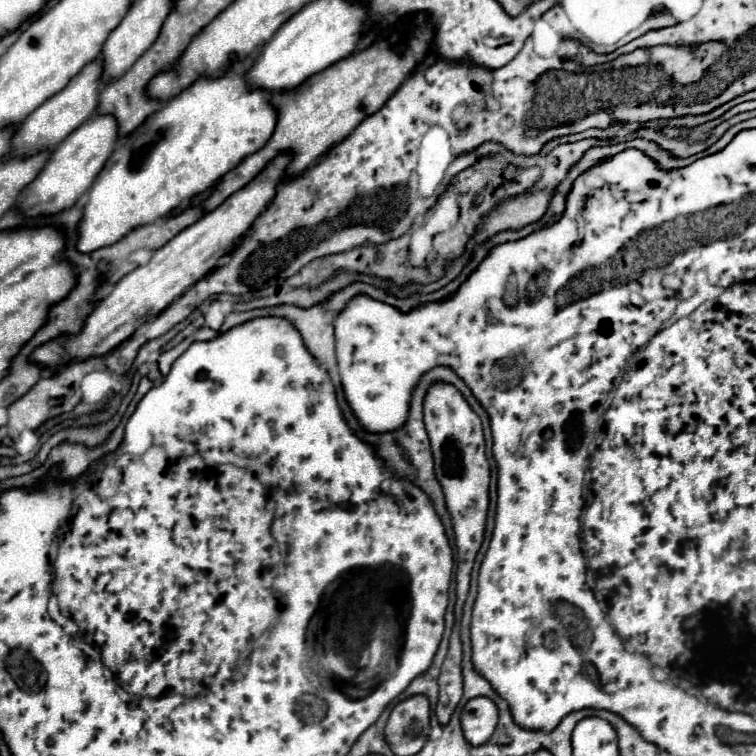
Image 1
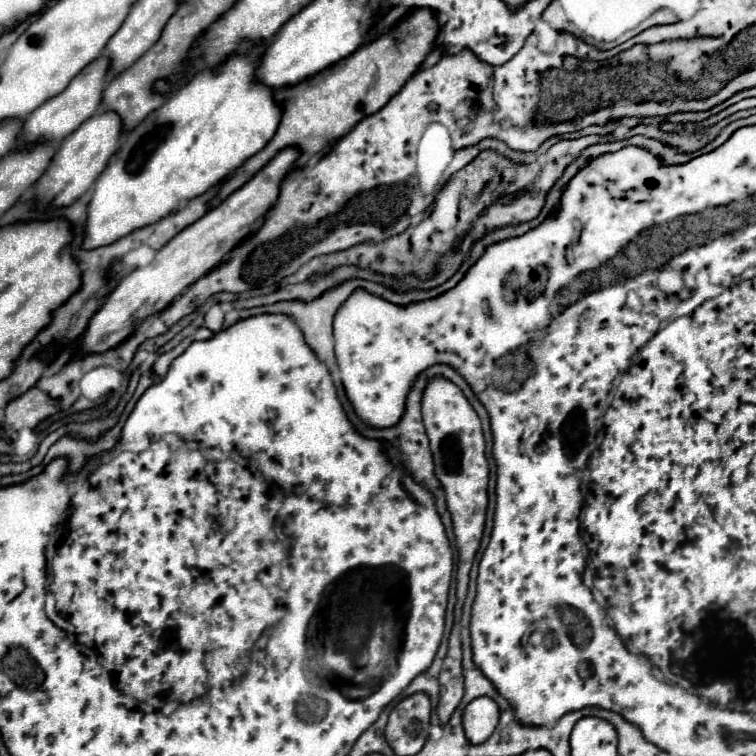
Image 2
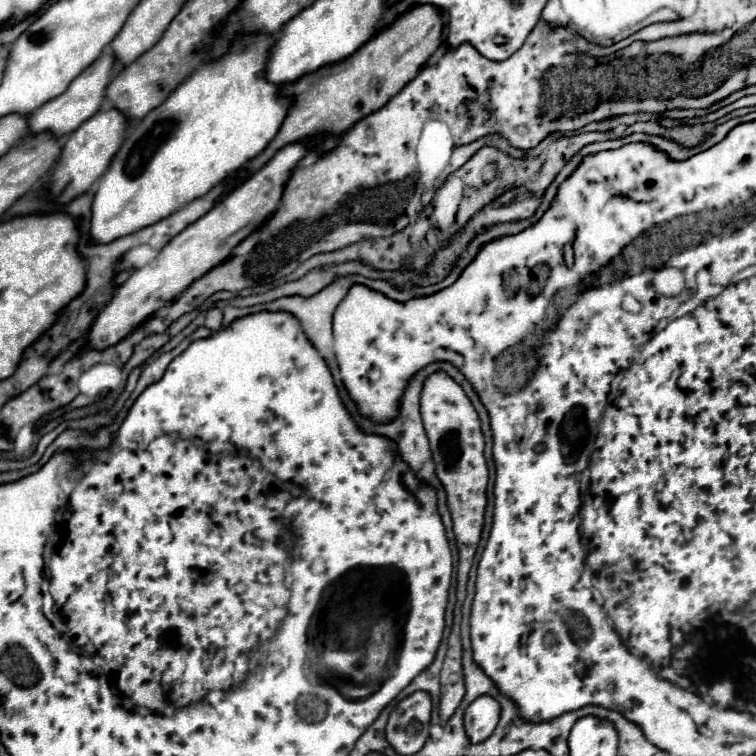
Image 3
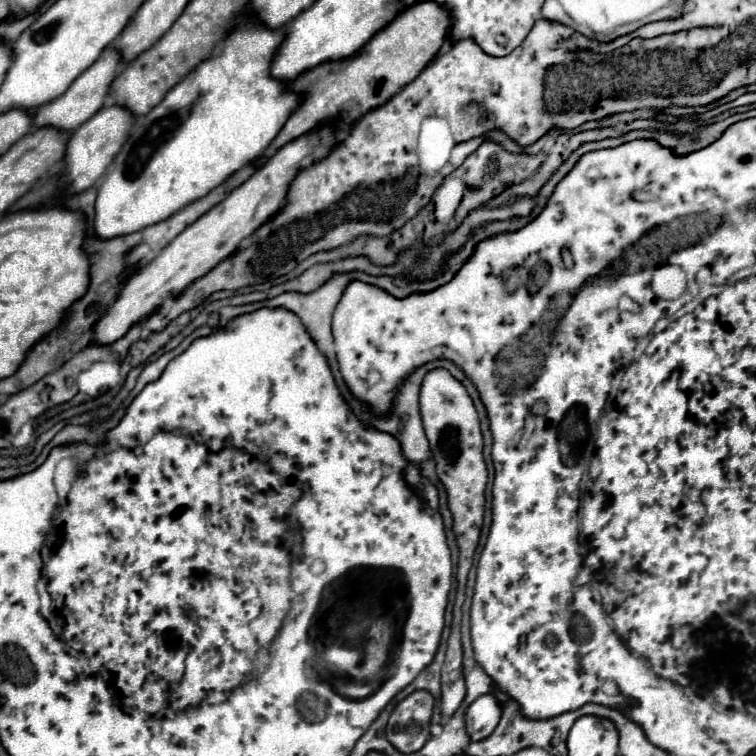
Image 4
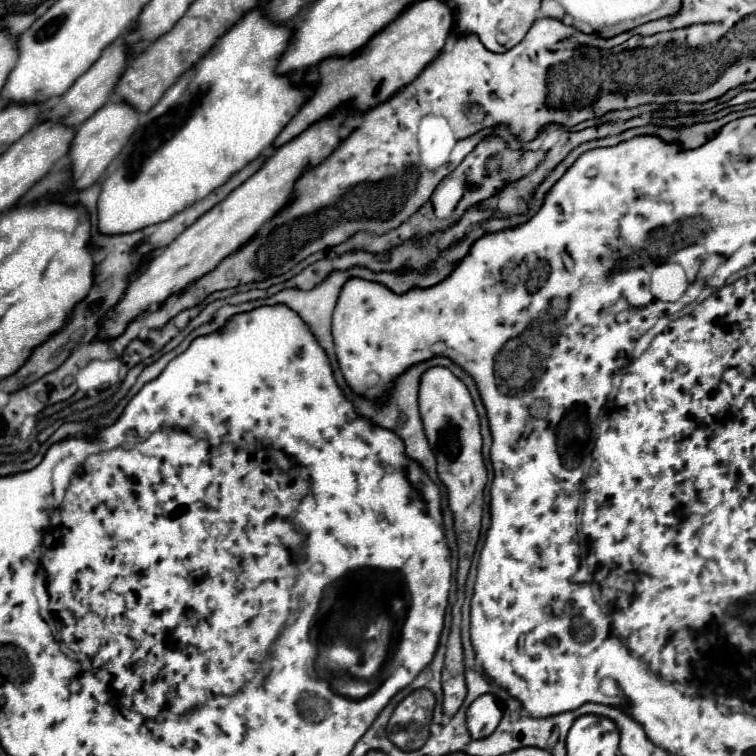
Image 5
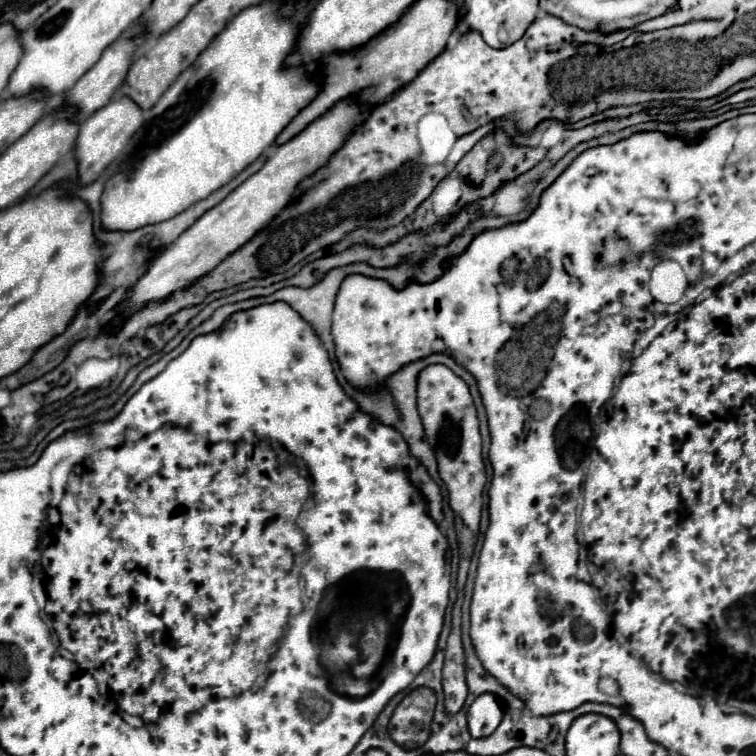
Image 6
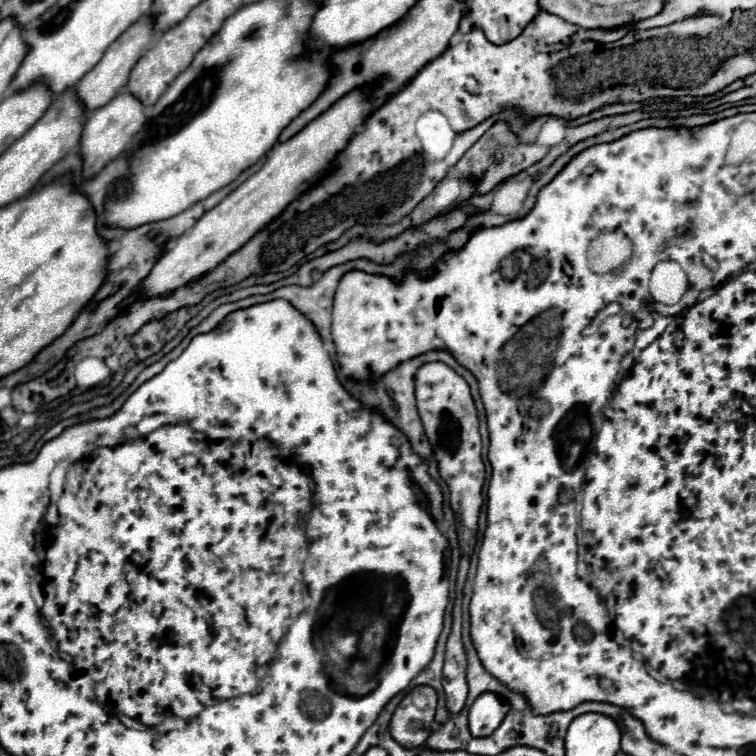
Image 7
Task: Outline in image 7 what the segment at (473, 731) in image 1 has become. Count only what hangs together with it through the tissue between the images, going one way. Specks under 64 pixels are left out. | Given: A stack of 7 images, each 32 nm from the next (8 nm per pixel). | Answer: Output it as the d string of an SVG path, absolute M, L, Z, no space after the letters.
M494 692L480 694L468 712L472 736L490 736L502 724L508 710L510 704L502 696Z

